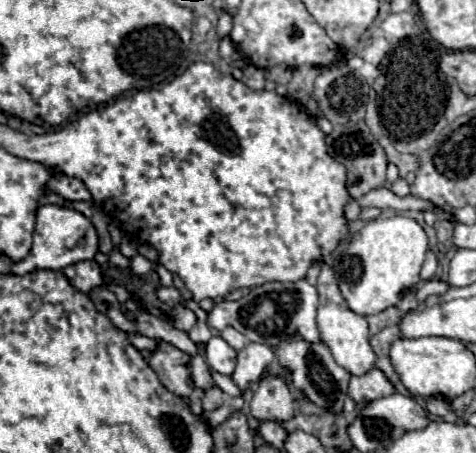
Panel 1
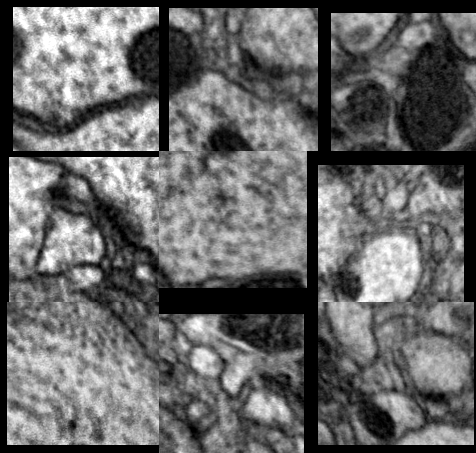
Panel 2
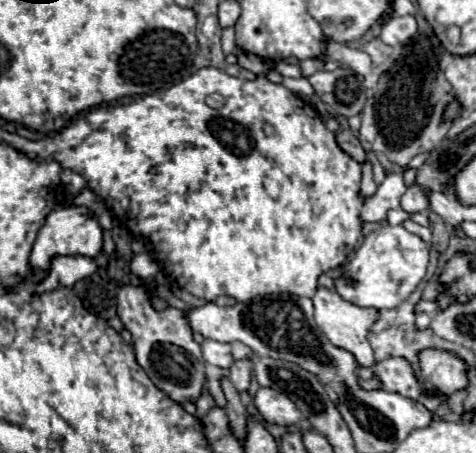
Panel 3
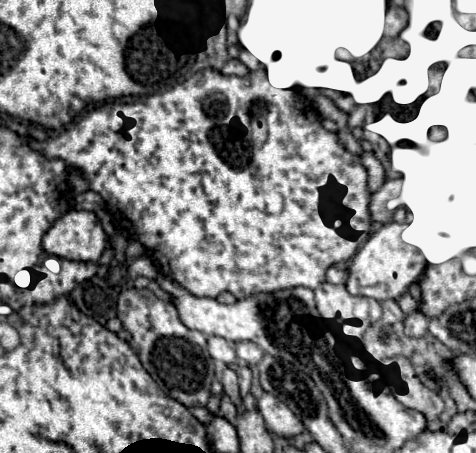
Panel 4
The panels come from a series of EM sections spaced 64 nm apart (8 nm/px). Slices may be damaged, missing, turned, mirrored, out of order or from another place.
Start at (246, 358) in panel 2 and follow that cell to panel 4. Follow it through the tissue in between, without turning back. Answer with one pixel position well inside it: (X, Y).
(244, 373)

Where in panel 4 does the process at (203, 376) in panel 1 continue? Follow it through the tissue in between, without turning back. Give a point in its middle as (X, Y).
(228, 409)

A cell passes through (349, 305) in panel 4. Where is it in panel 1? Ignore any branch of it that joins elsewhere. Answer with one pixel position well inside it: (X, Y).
(348, 335)

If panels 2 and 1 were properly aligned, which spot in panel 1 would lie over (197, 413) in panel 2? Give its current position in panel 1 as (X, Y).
(210, 407)

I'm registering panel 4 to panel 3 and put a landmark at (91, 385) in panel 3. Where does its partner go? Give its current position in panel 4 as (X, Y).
(96, 387)

